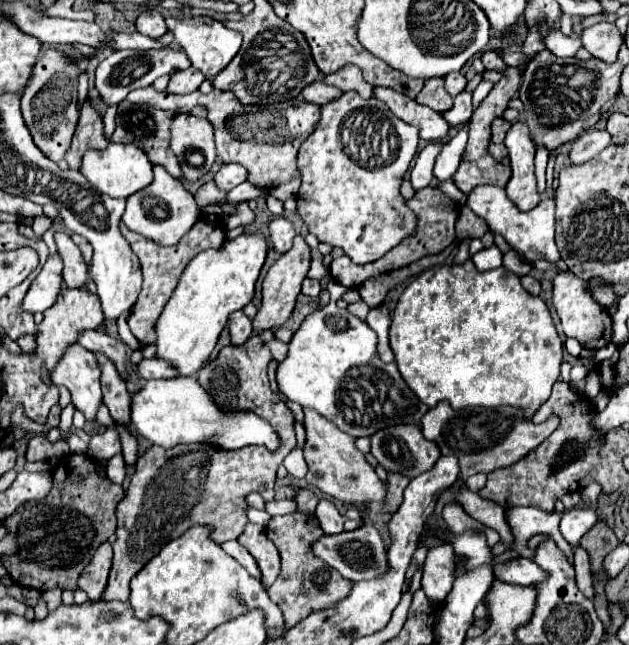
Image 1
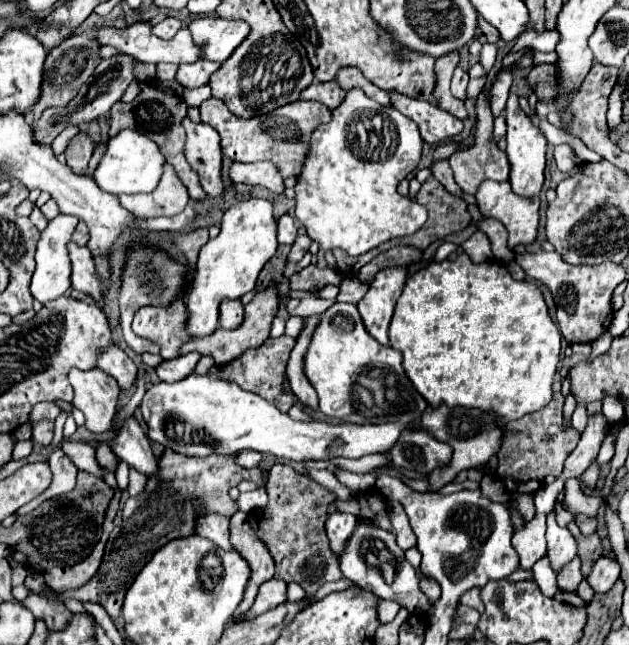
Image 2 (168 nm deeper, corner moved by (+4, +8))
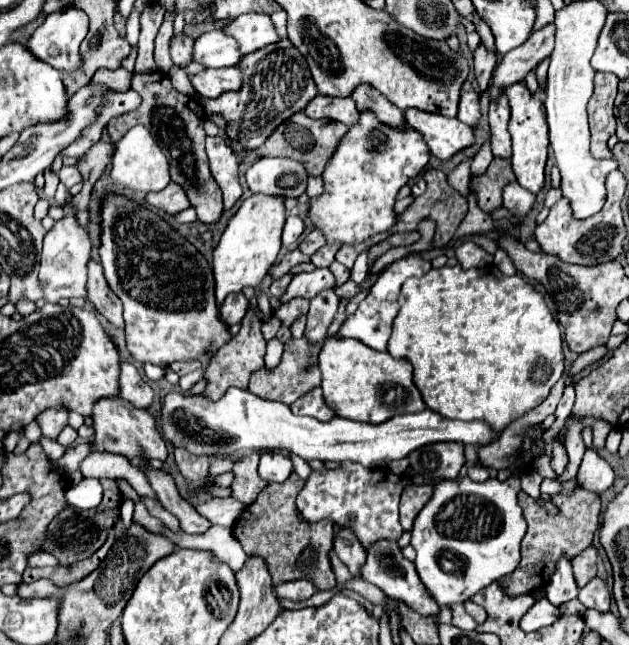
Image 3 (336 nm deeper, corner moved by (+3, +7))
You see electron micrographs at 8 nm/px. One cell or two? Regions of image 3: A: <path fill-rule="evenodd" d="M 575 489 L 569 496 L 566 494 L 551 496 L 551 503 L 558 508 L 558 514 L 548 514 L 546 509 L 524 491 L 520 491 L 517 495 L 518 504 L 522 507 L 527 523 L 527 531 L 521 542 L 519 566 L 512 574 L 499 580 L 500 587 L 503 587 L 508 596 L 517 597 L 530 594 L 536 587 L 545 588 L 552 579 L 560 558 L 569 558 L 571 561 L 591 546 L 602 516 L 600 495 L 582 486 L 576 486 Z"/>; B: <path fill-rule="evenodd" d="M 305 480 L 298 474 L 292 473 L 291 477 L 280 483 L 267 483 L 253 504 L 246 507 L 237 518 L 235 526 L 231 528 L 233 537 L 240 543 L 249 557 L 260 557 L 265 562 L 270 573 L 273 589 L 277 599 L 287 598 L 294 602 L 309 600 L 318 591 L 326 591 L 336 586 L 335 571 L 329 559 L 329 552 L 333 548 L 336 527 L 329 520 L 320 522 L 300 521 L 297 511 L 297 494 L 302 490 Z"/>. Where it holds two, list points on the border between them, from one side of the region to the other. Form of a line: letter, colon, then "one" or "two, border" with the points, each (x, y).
A: one
B: two, border (273, 587), (284, 581), (305, 578), (310, 580), (319, 590)

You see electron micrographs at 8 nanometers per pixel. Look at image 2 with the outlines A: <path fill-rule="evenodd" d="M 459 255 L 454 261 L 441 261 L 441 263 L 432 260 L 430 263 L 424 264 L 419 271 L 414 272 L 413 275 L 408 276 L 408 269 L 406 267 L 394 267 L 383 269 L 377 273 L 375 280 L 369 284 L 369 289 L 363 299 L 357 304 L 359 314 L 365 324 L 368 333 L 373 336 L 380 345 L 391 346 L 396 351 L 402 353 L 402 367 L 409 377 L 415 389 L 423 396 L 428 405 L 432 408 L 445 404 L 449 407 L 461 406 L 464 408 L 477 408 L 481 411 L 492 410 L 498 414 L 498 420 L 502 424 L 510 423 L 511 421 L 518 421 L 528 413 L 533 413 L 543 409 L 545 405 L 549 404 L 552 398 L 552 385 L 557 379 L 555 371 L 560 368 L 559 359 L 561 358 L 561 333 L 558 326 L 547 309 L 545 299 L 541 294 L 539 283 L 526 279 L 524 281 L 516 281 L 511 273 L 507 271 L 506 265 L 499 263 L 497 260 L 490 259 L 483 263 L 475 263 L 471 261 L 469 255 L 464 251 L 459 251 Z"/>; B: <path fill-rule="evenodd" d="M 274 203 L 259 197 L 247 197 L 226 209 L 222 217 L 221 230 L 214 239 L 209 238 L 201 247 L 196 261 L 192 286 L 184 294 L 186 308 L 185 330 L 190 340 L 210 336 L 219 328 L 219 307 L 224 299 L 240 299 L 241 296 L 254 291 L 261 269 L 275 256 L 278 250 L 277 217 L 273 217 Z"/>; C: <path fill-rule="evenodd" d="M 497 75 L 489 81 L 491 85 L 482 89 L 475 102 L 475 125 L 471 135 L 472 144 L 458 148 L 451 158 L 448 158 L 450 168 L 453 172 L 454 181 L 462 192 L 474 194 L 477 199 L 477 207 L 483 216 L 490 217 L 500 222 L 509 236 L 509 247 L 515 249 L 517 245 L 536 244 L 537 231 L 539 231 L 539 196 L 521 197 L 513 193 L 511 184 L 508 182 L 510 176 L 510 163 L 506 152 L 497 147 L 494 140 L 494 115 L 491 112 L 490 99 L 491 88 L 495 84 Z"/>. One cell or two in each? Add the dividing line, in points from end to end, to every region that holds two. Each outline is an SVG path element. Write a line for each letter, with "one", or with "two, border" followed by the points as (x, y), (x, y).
A: two, border (408, 276), (400, 294), (396, 298), (392, 316), (387, 327), (387, 338), (390, 345)
B: one
C: two, border (507, 181), (485, 179), (476, 188), (474, 193)

